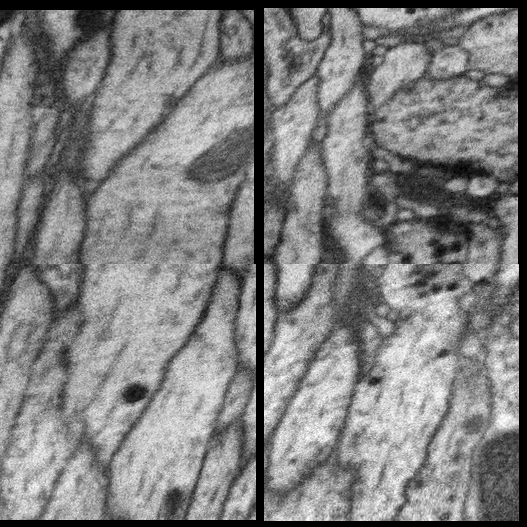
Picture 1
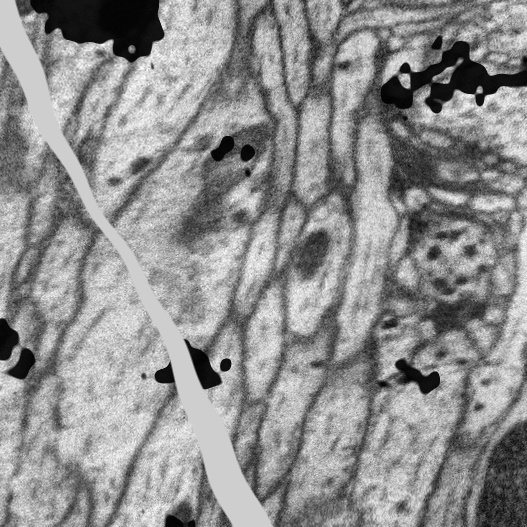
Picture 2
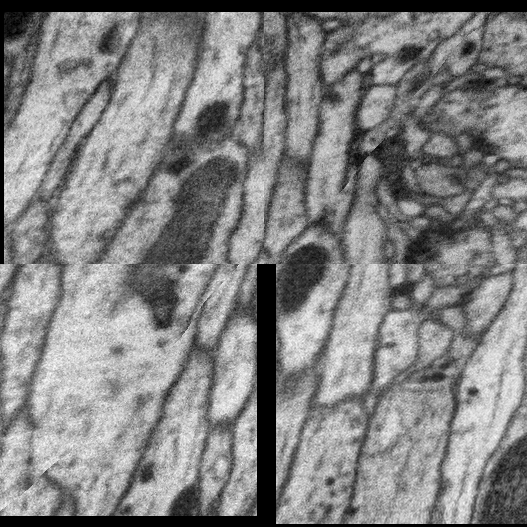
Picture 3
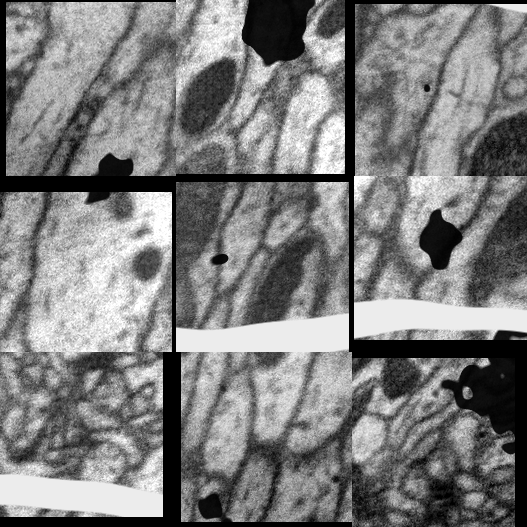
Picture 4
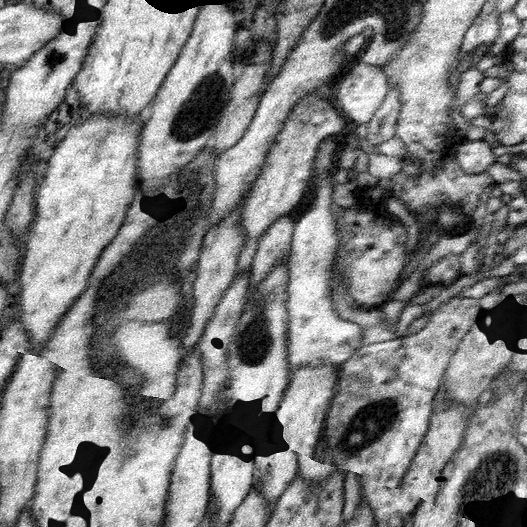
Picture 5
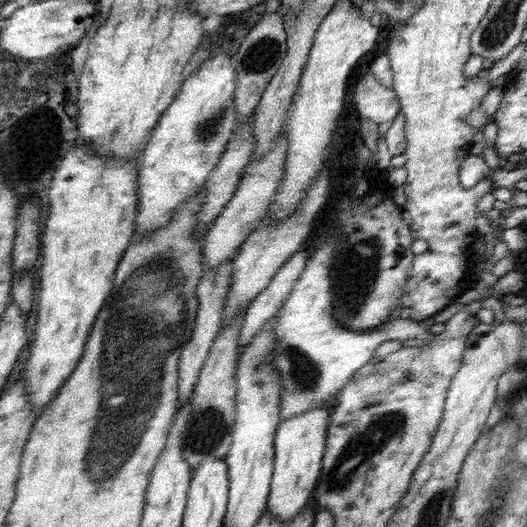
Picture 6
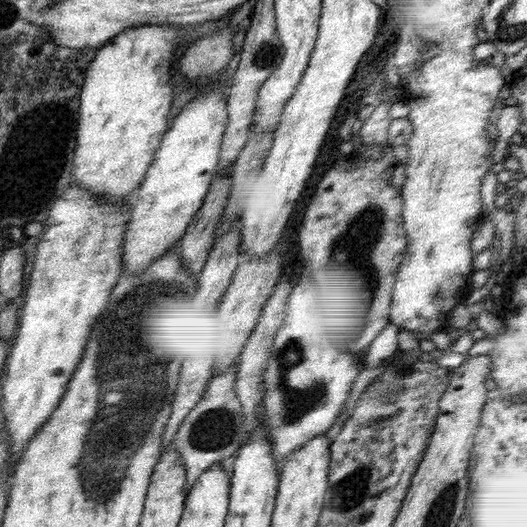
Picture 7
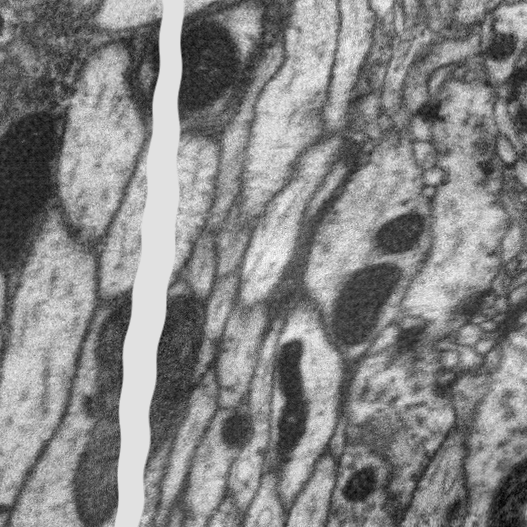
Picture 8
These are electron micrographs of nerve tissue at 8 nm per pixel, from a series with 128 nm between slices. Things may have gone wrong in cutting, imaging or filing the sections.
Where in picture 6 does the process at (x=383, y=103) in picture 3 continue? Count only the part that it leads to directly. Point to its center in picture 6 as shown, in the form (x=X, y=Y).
(x=372, y=99)

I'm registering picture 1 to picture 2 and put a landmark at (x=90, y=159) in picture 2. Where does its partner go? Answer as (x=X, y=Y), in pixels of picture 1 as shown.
(x=64, y=157)

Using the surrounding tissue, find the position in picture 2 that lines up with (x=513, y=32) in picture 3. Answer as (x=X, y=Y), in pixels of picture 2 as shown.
(x=520, y=18)

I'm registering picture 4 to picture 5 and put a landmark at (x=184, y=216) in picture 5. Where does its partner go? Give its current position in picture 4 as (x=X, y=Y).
(x=193, y=224)

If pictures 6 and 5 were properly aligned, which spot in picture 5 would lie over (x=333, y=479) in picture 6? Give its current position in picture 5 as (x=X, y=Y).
(x=353, y=486)

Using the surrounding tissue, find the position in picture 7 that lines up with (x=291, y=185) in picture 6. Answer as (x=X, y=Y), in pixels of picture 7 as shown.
(x=279, y=177)

